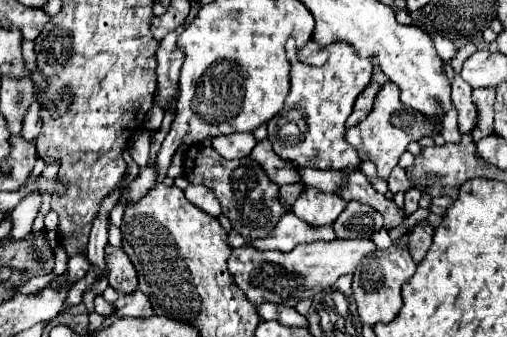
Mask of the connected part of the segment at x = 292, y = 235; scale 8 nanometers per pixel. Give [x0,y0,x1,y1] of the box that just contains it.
[252,211,336,251]

